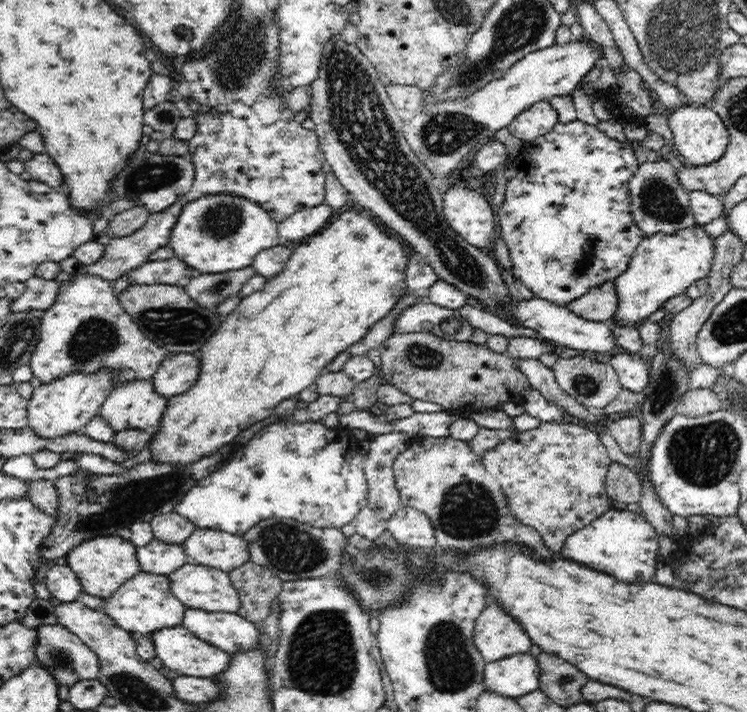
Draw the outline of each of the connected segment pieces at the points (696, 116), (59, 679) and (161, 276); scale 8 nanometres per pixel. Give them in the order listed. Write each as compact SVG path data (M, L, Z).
M688 104L672 111L667 117L673 134L674 148L685 158L687 165L702 166L702 164L716 162L718 158L722 158L730 142L729 132L727 126L724 125L724 120L720 119L709 105L704 108L694 108Z
M60 623L41 624L36 628L36 633L38 633L38 642L36 642L35 648L36 662L54 675L58 686L67 684L70 688L79 680L99 678L100 664L97 655L65 626Z
M178 257L145 262L126 273L131 284L183 284L196 275L196 271Z

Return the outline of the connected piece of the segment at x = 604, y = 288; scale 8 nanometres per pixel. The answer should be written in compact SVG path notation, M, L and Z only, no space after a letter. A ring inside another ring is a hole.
M613 281L590 289L584 296L566 303L574 314L592 322L609 322L616 314L616 287Z

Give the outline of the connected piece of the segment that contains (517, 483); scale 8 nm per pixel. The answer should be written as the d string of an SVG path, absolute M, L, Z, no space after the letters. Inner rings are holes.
M563 422L542 423L537 428L510 435L492 450L486 450L481 460L486 470L499 480L512 517L535 529L544 541L544 546L548 547L554 556L558 556L565 540L574 531L588 526L588 523L613 508L606 487L607 472L612 459L599 434L586 426Z

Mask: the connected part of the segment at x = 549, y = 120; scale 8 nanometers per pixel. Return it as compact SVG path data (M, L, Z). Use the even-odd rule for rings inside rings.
M542 101L524 110L520 116L516 116L507 128L512 136L528 143L552 130L556 124L559 124L558 112L548 101Z

